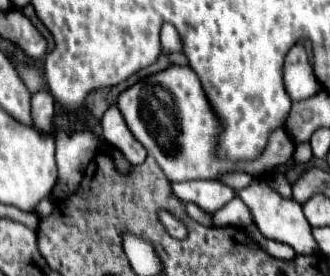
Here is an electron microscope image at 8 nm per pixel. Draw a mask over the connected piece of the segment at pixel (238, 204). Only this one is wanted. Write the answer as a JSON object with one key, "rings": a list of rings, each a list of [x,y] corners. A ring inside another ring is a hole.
{"rings":[[[236,197],[236,199],[232,199],[232,203],[228,203],[226,207],[222,207],[220,211],[216,211],[212,215],[212,223],[216,227],[222,227],[222,225],[238,225],[238,223],[250,225],[252,223],[252,215],[250,215],[248,207],[244,207],[242,201]]]}

